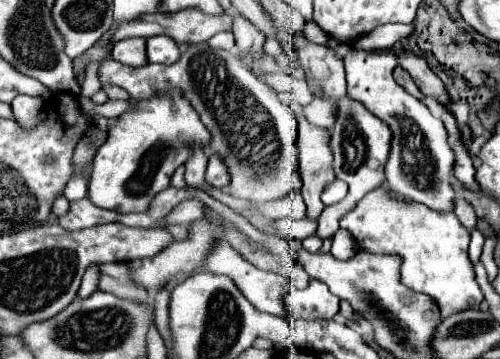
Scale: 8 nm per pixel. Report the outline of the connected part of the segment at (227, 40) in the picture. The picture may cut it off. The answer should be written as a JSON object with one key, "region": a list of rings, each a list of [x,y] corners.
{"region":[[[221,31],[221,33],[217,33],[209,39],[209,45],[217,47],[217,49],[231,51],[231,49],[235,49],[235,37],[233,37],[231,31]]]}

